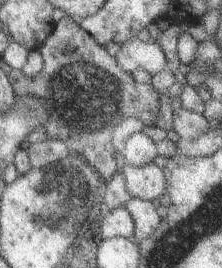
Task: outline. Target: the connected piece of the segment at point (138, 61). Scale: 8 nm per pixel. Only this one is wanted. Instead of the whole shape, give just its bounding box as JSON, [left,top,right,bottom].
[115,37,167,74]

